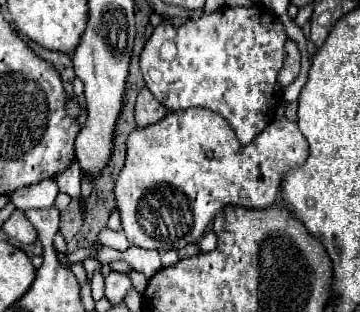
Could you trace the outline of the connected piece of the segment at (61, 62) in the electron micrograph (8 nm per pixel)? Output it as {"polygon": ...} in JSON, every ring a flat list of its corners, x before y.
{"polygon":[[36,46,34,50,38,52,40,58,44,58,46,62,50,62,50,64,58,70,66,94,68,94,68,96,74,96,74,92,72,92,72,80,76,78,76,74,74,74,74,68,72,68,72,58,70,58,68,54,64,54,64,52,46,50,46,48,42,48,42,46]]}

